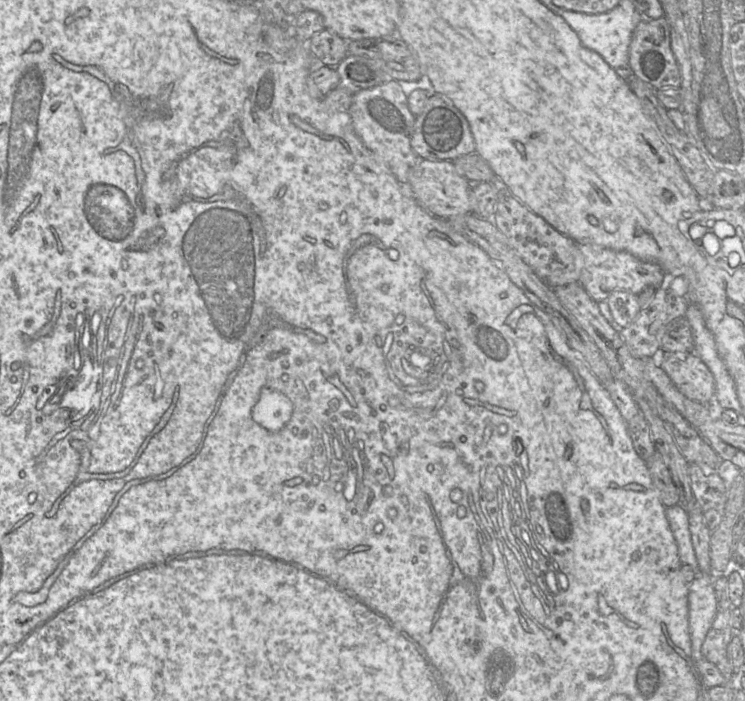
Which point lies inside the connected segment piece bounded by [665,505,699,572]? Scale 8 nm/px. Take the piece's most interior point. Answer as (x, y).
(677, 517)

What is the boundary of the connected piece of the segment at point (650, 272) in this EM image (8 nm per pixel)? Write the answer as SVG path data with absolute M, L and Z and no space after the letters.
M578 244L583 255L583 269L578 283L597 303L607 300L614 291L638 295L645 288L658 288L664 279L661 267L653 262L643 261L625 251L616 251L590 244Z

